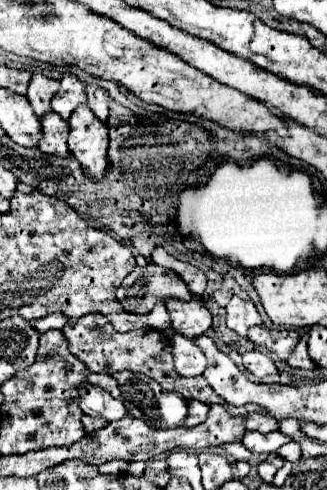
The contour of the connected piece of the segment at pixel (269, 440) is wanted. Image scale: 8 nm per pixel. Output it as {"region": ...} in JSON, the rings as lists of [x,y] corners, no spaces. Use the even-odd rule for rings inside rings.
{"region":[[[247,431],[241,439],[243,447],[249,449],[251,453],[277,453],[277,449],[283,443],[289,443],[291,439],[287,435],[283,435],[281,431],[273,431],[273,433],[255,433],[255,431]]]}

